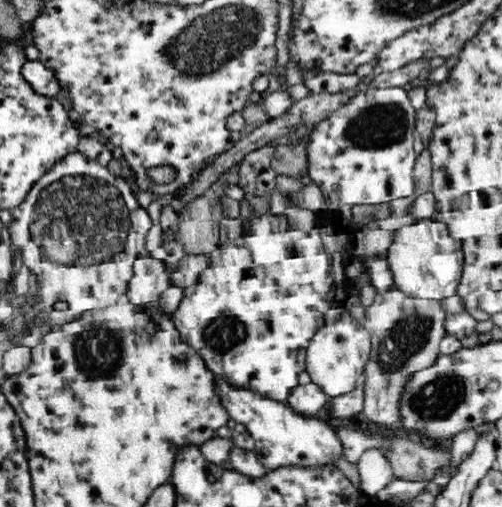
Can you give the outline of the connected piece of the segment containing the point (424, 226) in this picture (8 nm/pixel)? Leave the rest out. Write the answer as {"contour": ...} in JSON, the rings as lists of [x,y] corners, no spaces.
{"contour":[[[432,217],[419,218],[412,221],[410,225],[402,226],[393,231],[392,243],[384,254],[391,270],[394,285],[408,293],[412,298],[442,300],[456,295],[455,289],[461,277],[463,265],[463,252],[460,244],[449,235],[447,226]]]}

